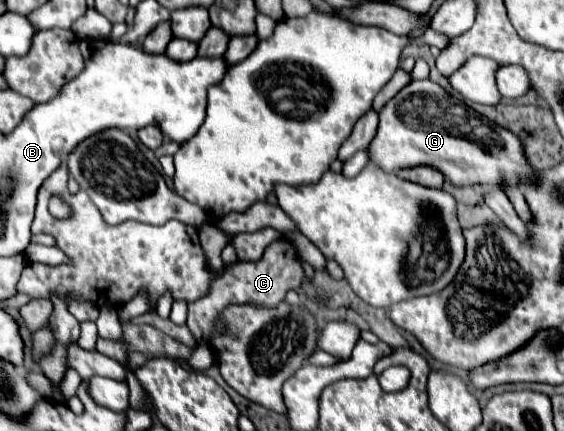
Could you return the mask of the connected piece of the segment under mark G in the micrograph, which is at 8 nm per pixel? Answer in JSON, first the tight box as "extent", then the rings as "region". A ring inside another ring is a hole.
{"extent":[369,80,535,186],"region":[[[415,80],[407,84],[385,104],[379,112],[377,136],[369,144],[369,160],[389,174],[403,168],[433,166],[455,186],[521,186],[529,184],[529,176],[535,172],[525,158],[521,140],[511,130],[477,114],[431,80]]]}

